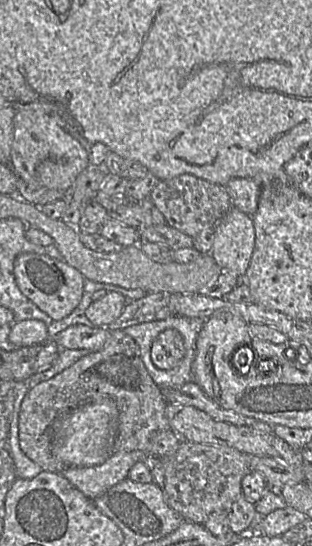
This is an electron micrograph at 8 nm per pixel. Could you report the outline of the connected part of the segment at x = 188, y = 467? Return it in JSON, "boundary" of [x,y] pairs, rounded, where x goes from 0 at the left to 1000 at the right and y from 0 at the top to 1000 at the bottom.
{"boundary":[[[577,806],[577,815],[567,826],[545,837],[532,837],[522,841],[513,841],[516,848],[526,853],[529,863],[529,888],[522,892],[526,907],[529,907],[529,918],[535,923],[564,936],[590,952],[651,962],[663,949],[686,938],[715,934],[731,936],[737,927],[772,908],[776,905],[776,894],[772,894],[772,881],[776,875],[804,864],[801,861],[801,839],[814,833],[795,833],[788,830],[769,828],[756,822],[734,821],[734,819],[708,819],[708,817],[683,817],[683,815],[654,815],[654,813],[635,813],[635,811],[615,811],[593,806]]]}

